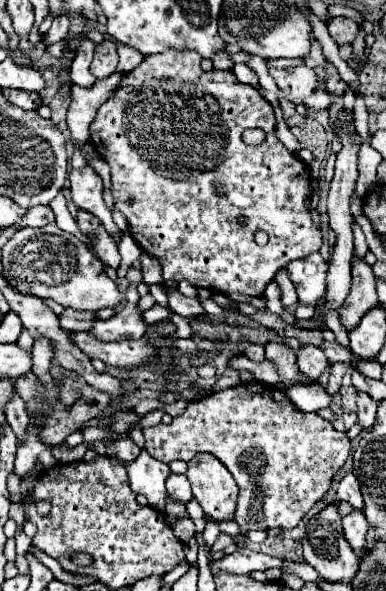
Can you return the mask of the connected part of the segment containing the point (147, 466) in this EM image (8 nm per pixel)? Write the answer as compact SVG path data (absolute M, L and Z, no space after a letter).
M146 450L132 462L124 462L124 468L130 478L130 486L136 494L144 494L150 506L164 510L166 506L166 488L164 482L170 474L168 464L152 458Z

